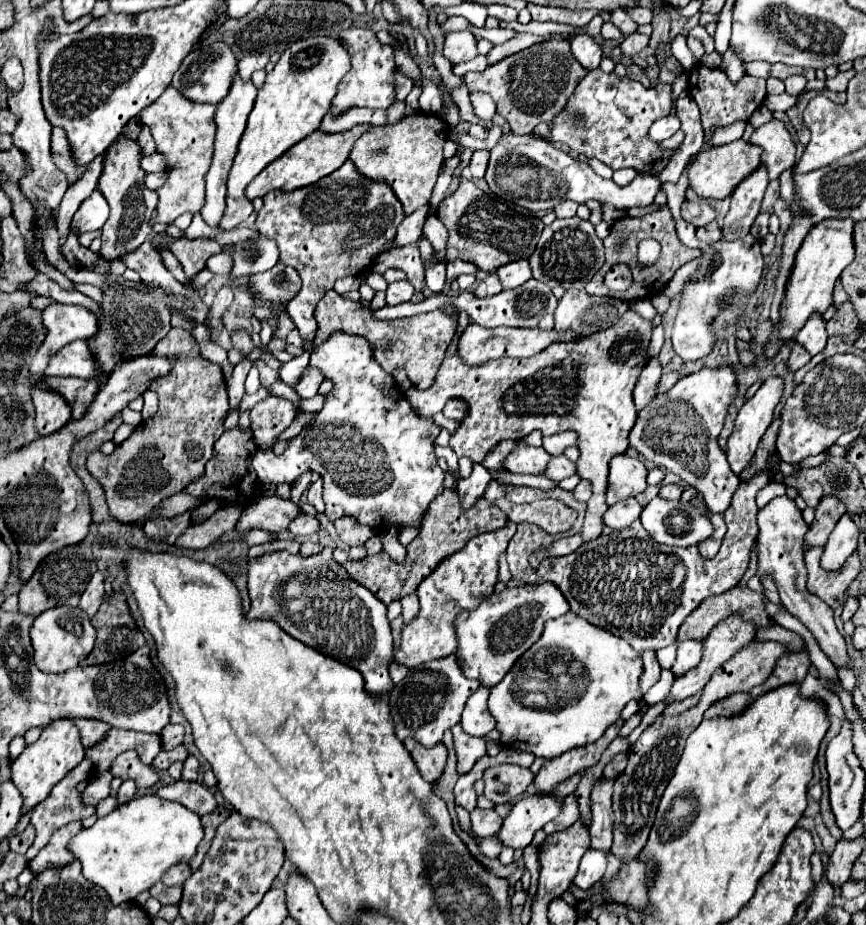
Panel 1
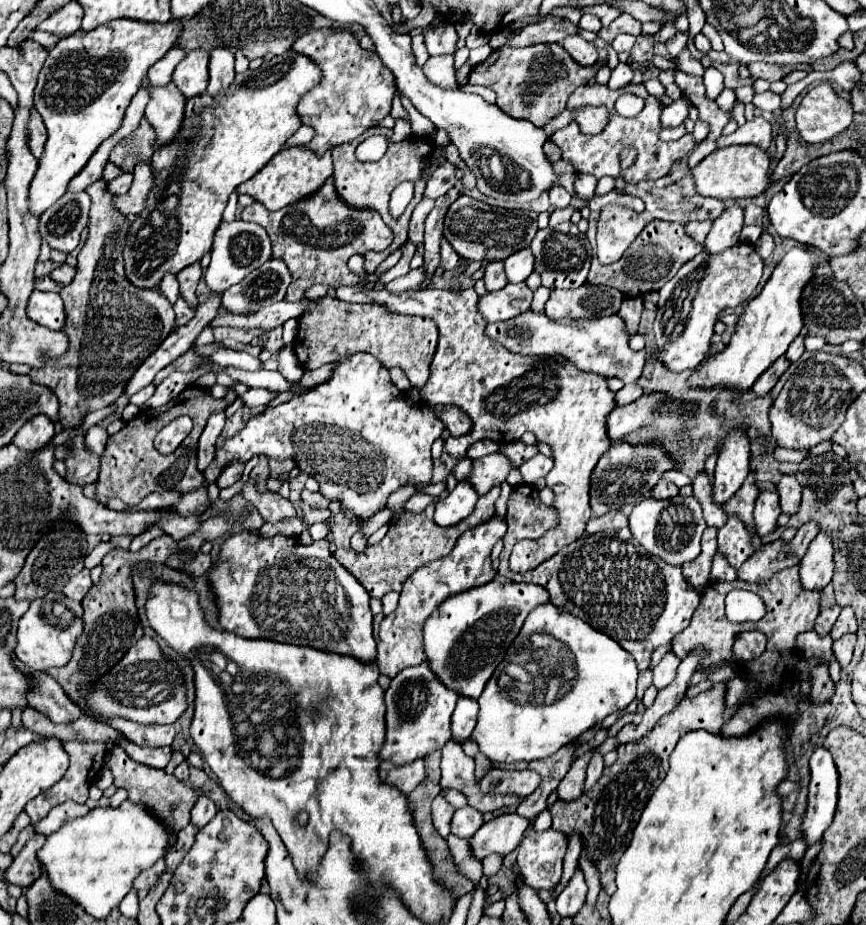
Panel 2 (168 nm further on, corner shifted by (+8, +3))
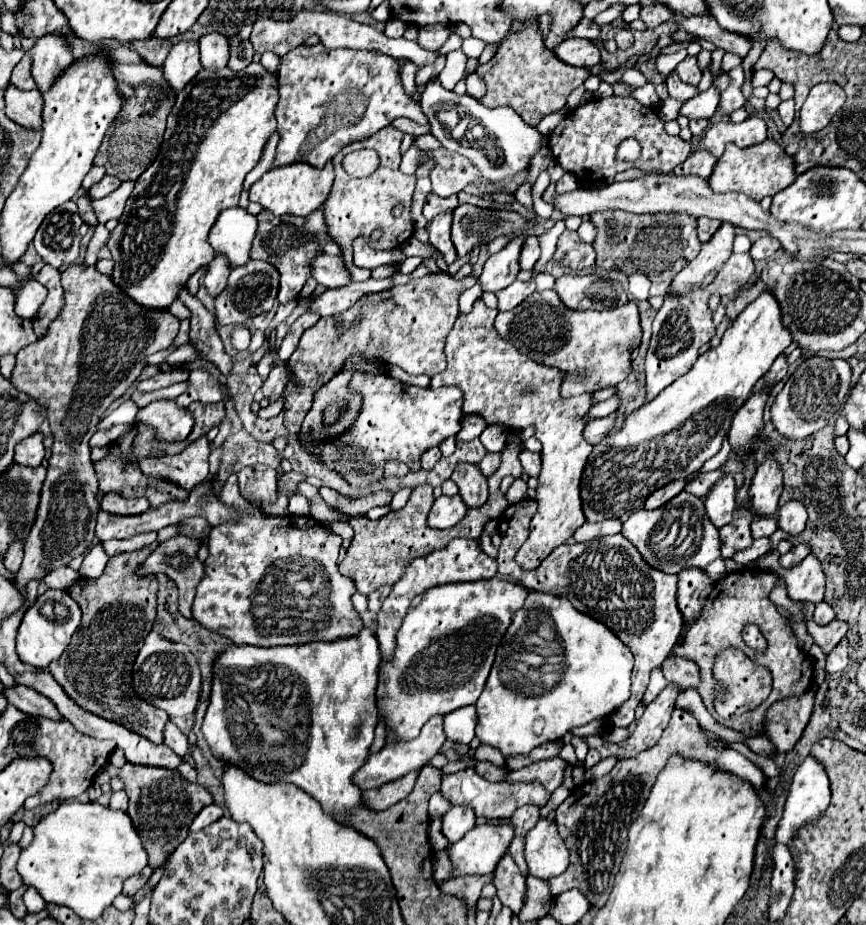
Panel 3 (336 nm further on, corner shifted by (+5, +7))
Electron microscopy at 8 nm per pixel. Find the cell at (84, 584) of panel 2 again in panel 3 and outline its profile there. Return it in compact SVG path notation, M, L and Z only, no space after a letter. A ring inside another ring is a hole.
M58 568L50 574L46 574L44 584L48 584L50 588L58 588L58 590L68 590L76 580L80 578L80 574L72 568Z

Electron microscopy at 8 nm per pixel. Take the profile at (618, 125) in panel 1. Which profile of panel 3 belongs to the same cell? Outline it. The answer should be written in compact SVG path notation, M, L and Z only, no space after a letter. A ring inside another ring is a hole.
M610 96L590 100L576 110L570 110L566 118L548 136L548 148L552 156L560 162L566 172L576 174L582 182L594 182L604 178L614 178L618 172L628 168L672 172L690 156L690 144L682 138L668 136L664 132L664 122L656 116L654 108L646 108L630 96ZM636 138L642 152L638 160L624 162L616 158L616 150L622 140Z

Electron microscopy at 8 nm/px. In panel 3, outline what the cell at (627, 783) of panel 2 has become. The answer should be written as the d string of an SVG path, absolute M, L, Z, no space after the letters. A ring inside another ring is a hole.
M674 710L668 728L652 748L640 752L636 758L620 760L606 776L574 788L574 792L556 808L556 826L570 850L570 866L560 876L546 880L550 896L556 898L570 888L578 888L592 906L602 908L612 892L614 876L620 870L620 860L628 844L628 828L640 816L648 792L654 786L658 774L666 768L668 758L672 754L680 754L686 760L714 764L714 758L720 756L724 748L726 746L720 742L708 742L692 714Z

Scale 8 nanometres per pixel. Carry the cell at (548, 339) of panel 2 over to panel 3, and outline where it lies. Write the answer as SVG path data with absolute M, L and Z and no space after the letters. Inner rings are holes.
M552 288L534 292L510 312L498 312L496 330L530 360L564 372L566 378L562 378L562 396L566 398L584 392L592 394L596 390L620 384L630 374L630 354L642 340L638 306L634 302L602 312L574 312L562 304L560 296ZM556 336L560 338L558 350Z

